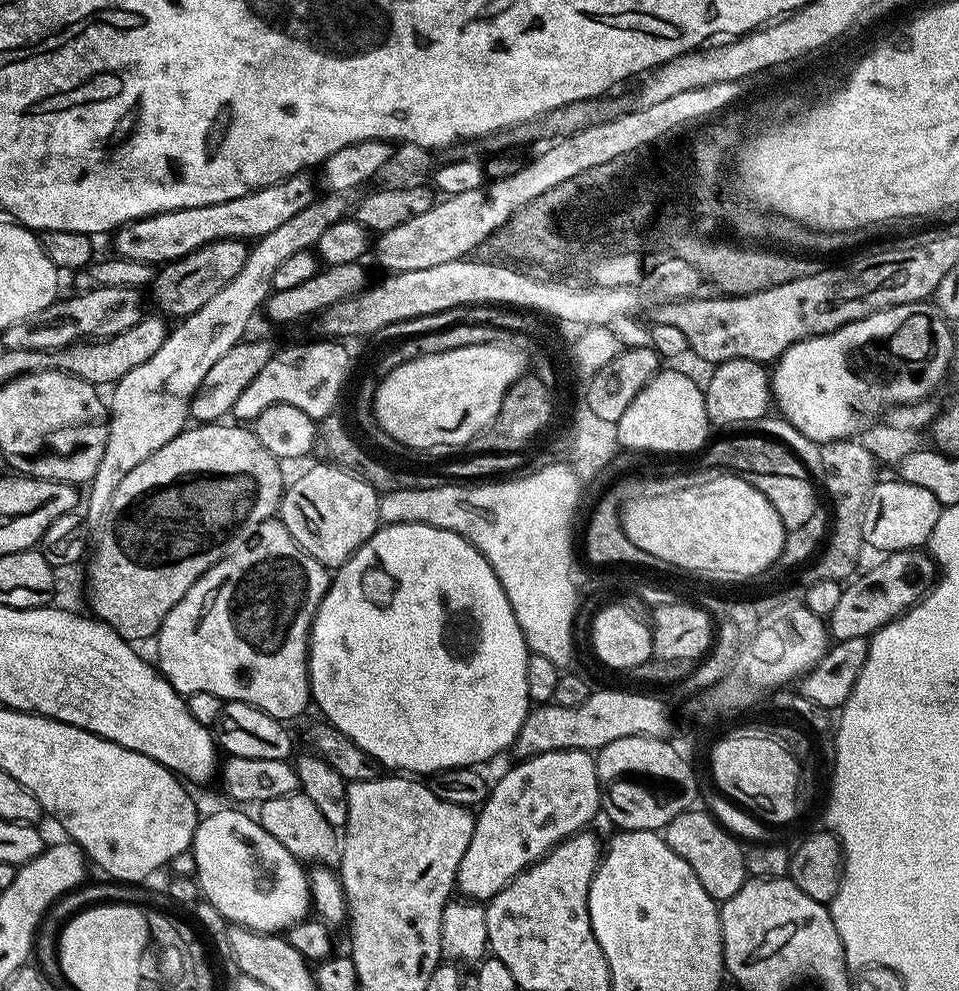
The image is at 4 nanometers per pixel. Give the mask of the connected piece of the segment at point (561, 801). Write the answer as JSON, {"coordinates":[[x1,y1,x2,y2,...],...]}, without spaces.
{"coordinates":[[558,750,543,752,537,756,521,759,497,784,491,785,488,799,480,805,475,813,476,825,470,838,470,846,466,846,466,854,462,854,462,862,458,866,456,888,461,897,473,902,493,900,500,891,515,878,518,873,536,864,548,855,556,845,585,831,584,828,596,812,601,811,600,783,596,773,596,761,591,751]]}

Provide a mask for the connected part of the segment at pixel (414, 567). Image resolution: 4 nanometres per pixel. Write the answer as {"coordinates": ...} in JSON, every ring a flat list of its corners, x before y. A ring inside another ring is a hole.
{"coordinates":[[385,524,377,528,372,537,346,563,340,565,338,571,331,577,328,593,325,594,318,606,316,617,312,620,312,634,308,642,308,683,310,685,310,696,314,701,315,707,316,704,320,707,320,712,324,715,321,717,331,724,333,728,342,730,342,734,346,734,346,738,353,740,359,748,366,750,366,754,370,754,370,758,374,758,381,769,391,770,396,774,431,774,433,772,445,772,451,768,471,768,473,766,481,766,480,764,486,763,487,760,494,759,499,752,504,752,507,748,509,751,515,745,518,734,522,730,522,722,526,722,530,711,530,701,528,691,526,690,526,662,529,655,528,643,524,641,524,635,518,626,518,618,514,618,514,610,510,606,510,598,506,598,506,590,502,590,502,582,498,582,490,562,486,562,484,555,470,541,462,538,456,532,435,528,429,524]]}

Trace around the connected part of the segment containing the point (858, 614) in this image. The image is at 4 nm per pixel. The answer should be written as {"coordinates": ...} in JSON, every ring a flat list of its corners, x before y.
{"coordinates":[[924,550,890,552,881,564,869,572,861,571,851,582,842,587,842,599,826,623,833,641,846,638,868,638,890,621,899,620,908,609,928,595,938,576,938,568,931,555]]}

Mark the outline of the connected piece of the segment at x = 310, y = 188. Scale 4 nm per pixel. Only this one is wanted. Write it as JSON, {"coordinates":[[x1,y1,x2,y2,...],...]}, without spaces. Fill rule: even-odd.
{"coordinates":[[308,170,295,172,293,176,287,176,282,182,259,188,250,194,242,194,242,198,230,198,230,202,218,202,214,206,194,206,173,212,160,212,156,216,148,216,145,220,133,220,131,224,125,224,115,233,115,255,125,262,133,260,136,264,163,266,172,263,173,260,180,260,183,256,190,255,194,250,198,250,210,242,219,240,255,242,260,240,266,234,272,233,276,227,282,226,282,222,294,218,294,214,306,210,306,206,310,206,317,200,316,184,318,188,318,180,317,177,315,180,312,175,313,173]]}

